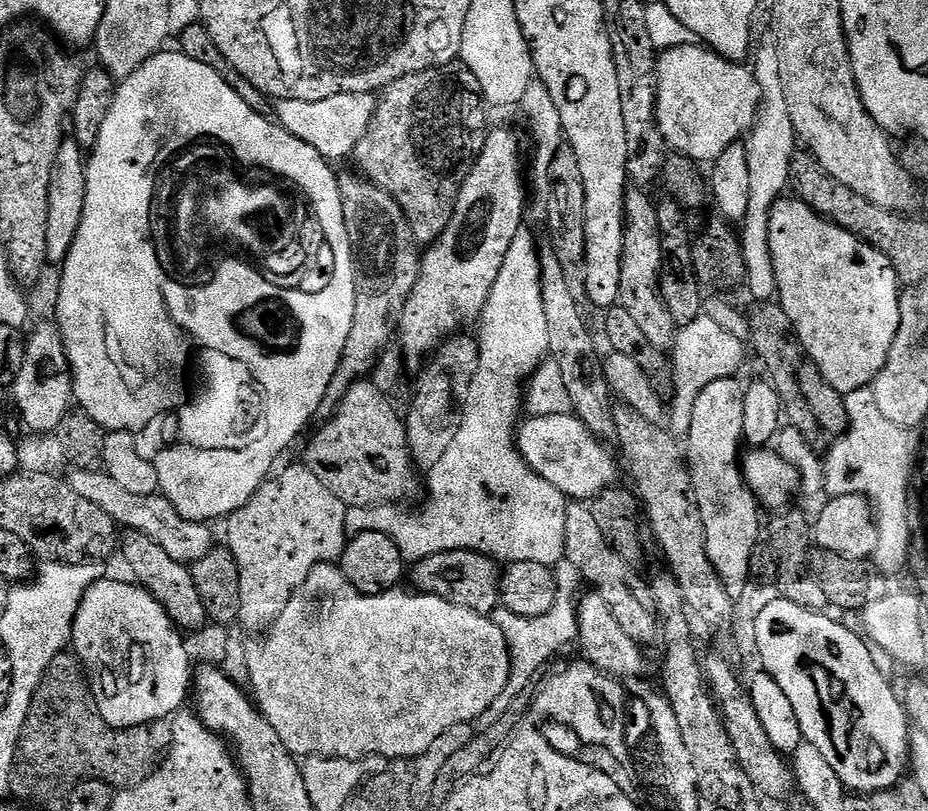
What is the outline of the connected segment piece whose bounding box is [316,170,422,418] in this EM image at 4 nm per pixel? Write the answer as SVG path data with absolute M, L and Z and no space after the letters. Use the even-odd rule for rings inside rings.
M341 171L338 179L342 218L346 218L346 234L350 238L352 265L356 271L354 326L350 326L344 357L340 359L334 378L330 378L330 386L326 386L326 394L316 411L320 418L331 416L346 390L356 381L365 379L376 367L376 359L397 335L400 315L420 276L422 256L402 206L398 206L396 199L373 180L359 171L351 171Z

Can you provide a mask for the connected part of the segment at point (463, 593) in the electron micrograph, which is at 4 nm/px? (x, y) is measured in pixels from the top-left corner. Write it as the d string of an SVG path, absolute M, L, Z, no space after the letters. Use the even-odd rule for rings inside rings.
M450 550L430 554L415 561L410 568L411 587L427 596L437 596L446 602L466 606L475 612L491 614L500 603L500 574L502 568L491 556L470 550Z

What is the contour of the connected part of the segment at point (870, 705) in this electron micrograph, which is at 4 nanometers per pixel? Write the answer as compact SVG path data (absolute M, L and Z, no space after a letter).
M778 599L771 602L758 619L757 636L764 671L790 698L803 739L818 746L845 789L856 794L875 794L893 788L905 779L910 768L908 713L904 711L898 692L892 689L891 682L876 665L873 649L859 631L848 628L839 619L831 620L823 611L804 609L794 602Z

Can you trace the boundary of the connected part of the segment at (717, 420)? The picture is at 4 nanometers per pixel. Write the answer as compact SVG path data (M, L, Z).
M735 377L716 380L699 392L684 446L692 489L706 530L707 554L733 600L750 582L750 555L762 538L758 501L744 479L738 454L744 440L746 391L738 381Z

